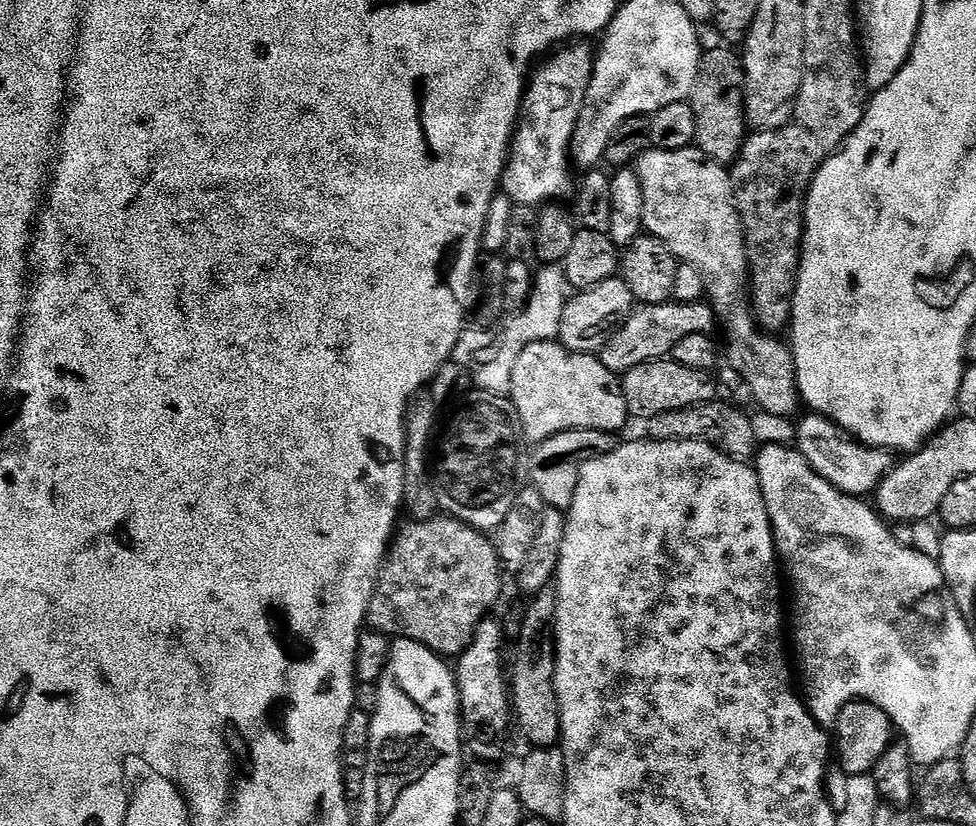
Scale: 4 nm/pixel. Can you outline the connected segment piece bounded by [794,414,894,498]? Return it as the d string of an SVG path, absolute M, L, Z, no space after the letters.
M808 414L808 417L802 422L799 421L795 427L794 444L804 455L806 462L810 462L810 466L822 478L826 478L826 482L830 482L839 492L845 492L848 496L871 497L894 467L893 457L885 449L867 448L860 441L852 439L830 418Z

